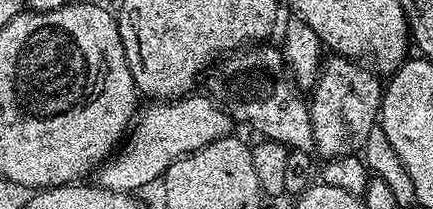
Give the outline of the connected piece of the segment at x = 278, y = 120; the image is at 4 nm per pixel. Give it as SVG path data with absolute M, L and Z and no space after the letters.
M251 44L216 61L206 75L210 97L222 104L236 123L247 121L264 139L296 150L314 151L308 103L299 95L300 87L295 85L287 69L282 49L267 45L271 44Z

